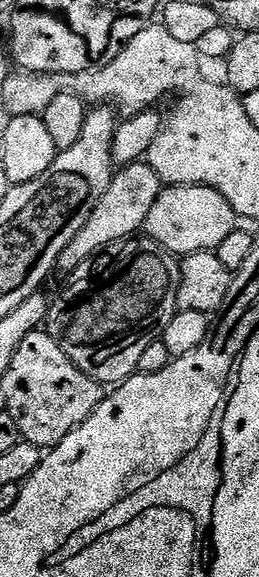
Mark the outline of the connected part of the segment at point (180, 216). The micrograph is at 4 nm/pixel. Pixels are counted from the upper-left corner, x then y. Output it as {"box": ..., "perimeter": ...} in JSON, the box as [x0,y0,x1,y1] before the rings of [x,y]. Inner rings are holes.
{"box":[143,184,239,258],"perimeter":[[[178,184],[162,187],[151,214],[147,214],[143,232],[148,239],[184,258],[193,252],[211,252],[238,227],[239,217],[231,202],[210,188],[198,184]]]}

